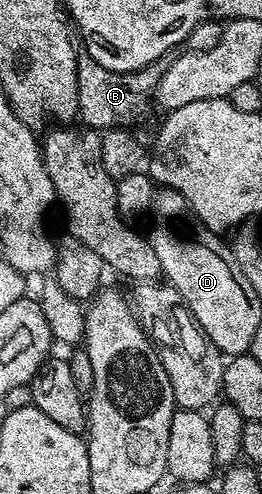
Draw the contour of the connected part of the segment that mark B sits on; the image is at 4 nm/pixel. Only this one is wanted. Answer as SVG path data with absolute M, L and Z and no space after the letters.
M87 54L77 58L77 111L84 127L98 130L137 126L149 112L149 104L154 103L155 93L163 78L167 64L164 59L156 60L145 68L134 72L116 72L99 66L95 58Z

